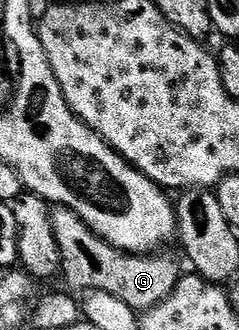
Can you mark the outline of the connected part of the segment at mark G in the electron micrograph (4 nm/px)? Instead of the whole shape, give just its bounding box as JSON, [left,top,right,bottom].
[51,205,182,313]

